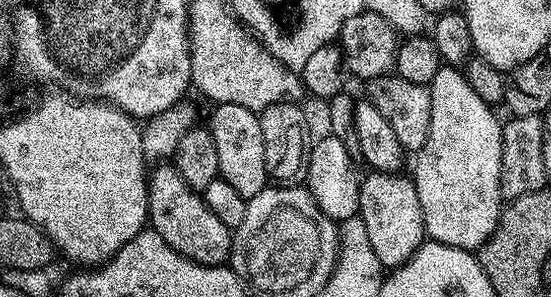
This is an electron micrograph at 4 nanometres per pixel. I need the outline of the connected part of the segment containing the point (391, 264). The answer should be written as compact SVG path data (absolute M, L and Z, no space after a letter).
M368 172L360 184L360 209L358 216L366 224L374 256L385 268L399 268L409 262L419 246L426 241L422 204L418 200L416 184L411 177L400 174Z

